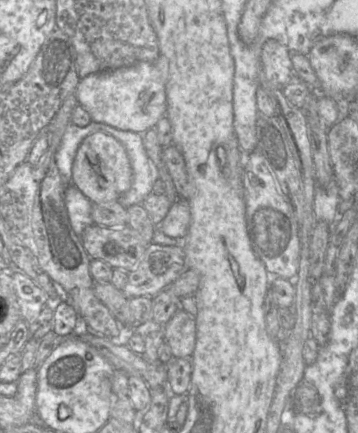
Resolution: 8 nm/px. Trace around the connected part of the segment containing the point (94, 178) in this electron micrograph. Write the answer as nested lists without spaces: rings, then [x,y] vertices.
[[[98,131],[81,142],[72,167],[72,181],[92,204],[117,201],[132,184],[132,167],[124,146],[113,136]]]

